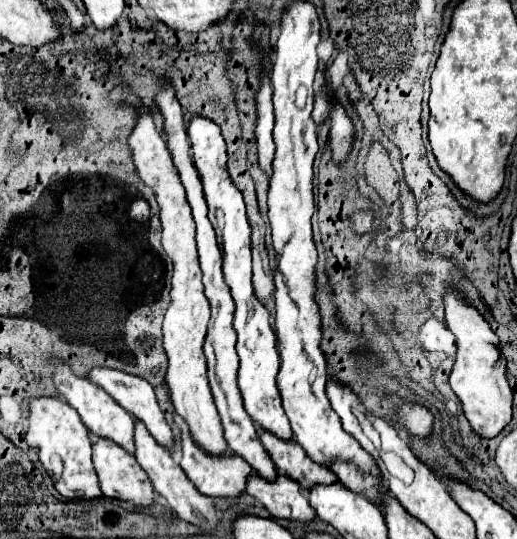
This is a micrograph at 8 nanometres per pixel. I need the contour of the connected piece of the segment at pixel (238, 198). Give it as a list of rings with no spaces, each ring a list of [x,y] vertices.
[[[193,115],[187,125],[187,135],[191,143],[193,163],[201,175],[203,191],[207,203],[217,203],[219,211],[223,211],[225,225],[221,233],[223,243],[223,275],[225,283],[231,289],[233,301],[235,301],[235,319],[233,327],[237,331],[237,355],[239,355],[239,389],[243,395],[243,403],[251,419],[275,433],[281,439],[291,439],[291,427],[289,419],[283,413],[279,389],[275,383],[277,371],[279,371],[279,353],[275,343],[275,333],[269,325],[269,311],[267,307],[253,295],[253,283],[251,283],[251,229],[245,215],[245,203],[241,191],[233,185],[231,175],[227,171],[227,145],[221,135],[221,129],[217,123],[209,121],[207,117]]]

